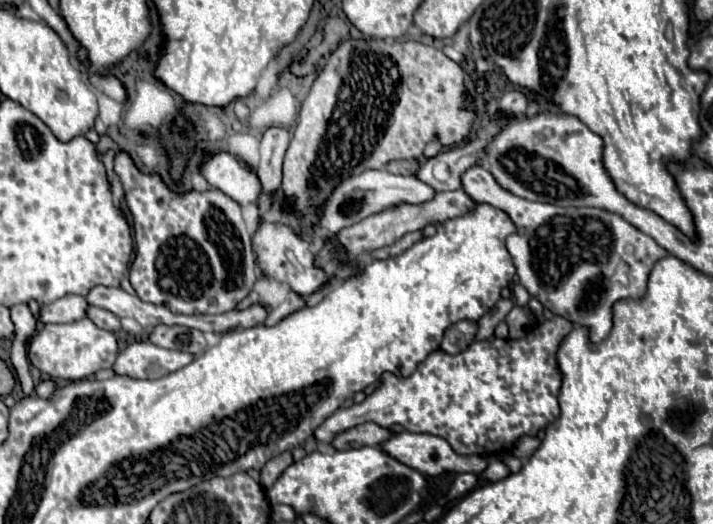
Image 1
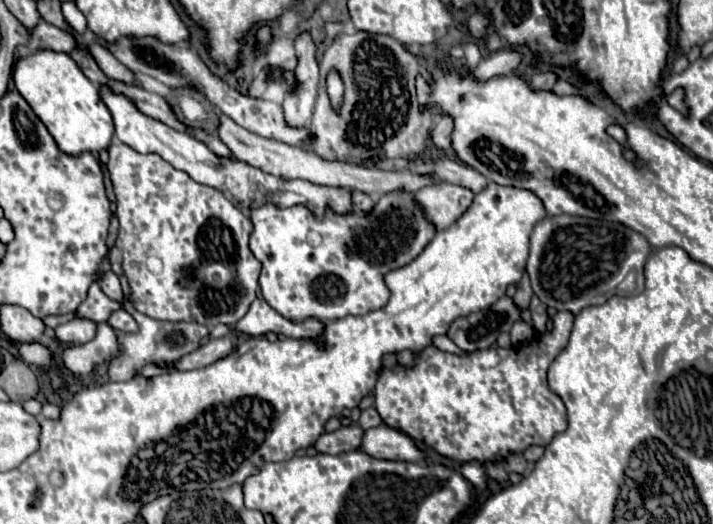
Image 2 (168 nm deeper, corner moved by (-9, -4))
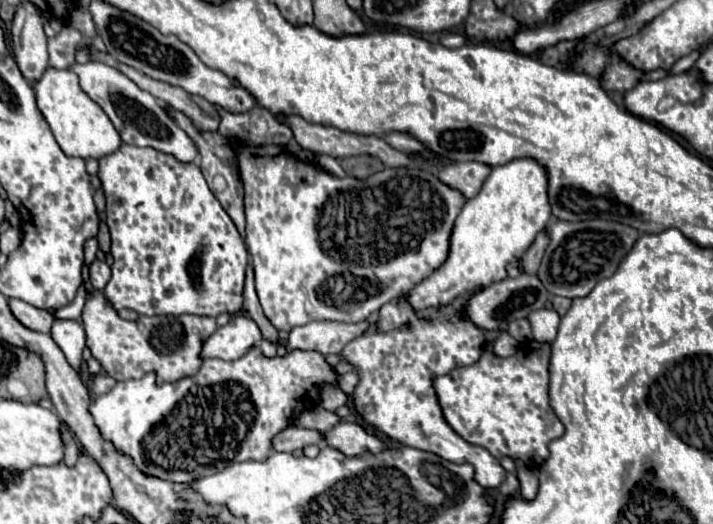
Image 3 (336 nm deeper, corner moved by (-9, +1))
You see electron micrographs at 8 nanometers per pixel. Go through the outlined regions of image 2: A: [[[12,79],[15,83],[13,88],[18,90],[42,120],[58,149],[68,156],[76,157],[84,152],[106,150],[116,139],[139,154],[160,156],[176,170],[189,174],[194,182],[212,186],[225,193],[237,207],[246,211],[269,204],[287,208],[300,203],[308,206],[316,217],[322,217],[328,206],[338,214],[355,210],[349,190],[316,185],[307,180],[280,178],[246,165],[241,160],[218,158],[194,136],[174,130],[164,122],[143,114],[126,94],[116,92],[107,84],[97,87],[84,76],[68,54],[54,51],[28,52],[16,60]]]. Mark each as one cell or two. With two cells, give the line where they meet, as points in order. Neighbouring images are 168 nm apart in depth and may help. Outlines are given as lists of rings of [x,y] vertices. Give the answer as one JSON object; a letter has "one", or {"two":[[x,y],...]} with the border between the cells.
{"A":{"two":[[98,87],[99,98],[111,116],[115,138]]}}

